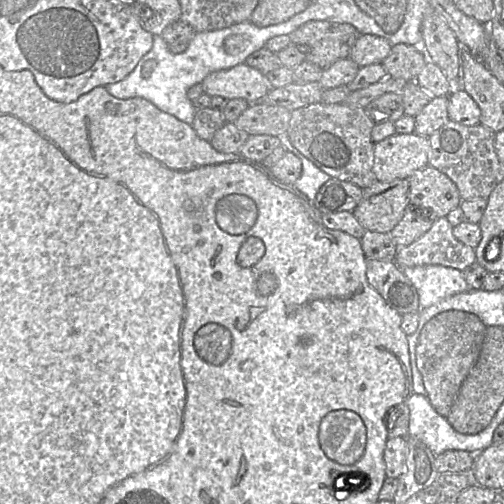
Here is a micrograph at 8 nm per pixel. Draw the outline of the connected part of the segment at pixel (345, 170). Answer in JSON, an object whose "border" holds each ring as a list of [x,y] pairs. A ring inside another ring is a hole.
{"border":[[[319,102],[291,111],[286,134],[292,145],[322,171],[331,177],[354,183],[363,189],[378,181],[373,172],[375,143],[371,132],[374,125],[375,122],[362,107],[346,103]]]}

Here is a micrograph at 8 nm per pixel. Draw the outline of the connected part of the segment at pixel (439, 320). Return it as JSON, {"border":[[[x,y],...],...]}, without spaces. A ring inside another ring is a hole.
{"border":[[[449,310],[427,319],[416,347],[416,365],[422,375],[426,397],[432,407],[447,417],[462,383],[474,367],[484,343],[487,327],[471,312]]]}

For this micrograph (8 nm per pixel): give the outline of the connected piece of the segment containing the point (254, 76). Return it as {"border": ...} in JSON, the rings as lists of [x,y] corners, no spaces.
{"border":[[[245,63],[212,72],[204,78],[201,85],[204,89],[204,94],[220,96],[226,100],[241,98],[246,100],[249,106],[259,102],[272,89],[269,80],[264,74]]]}

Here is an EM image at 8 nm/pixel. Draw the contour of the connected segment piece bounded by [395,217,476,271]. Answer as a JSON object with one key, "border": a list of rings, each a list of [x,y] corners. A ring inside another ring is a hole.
{"border":[[[446,217],[434,220],[431,228],[410,245],[399,247],[395,262],[400,268],[442,265],[464,271],[476,263],[475,248],[460,242]]]}

